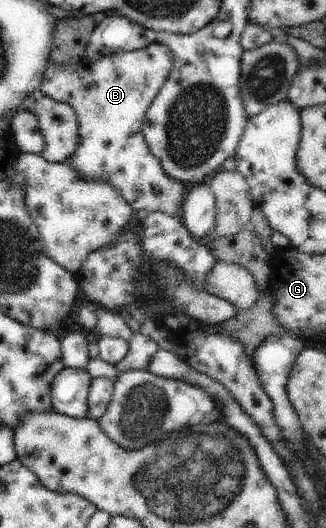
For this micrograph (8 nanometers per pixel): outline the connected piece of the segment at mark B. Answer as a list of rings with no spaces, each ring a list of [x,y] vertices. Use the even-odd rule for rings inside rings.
[[[153,42],[146,48],[115,53],[94,62],[55,64],[49,59],[40,90],[58,102],[68,103],[79,122],[79,145],[70,164],[86,180],[103,180],[114,185],[134,212],[163,212],[180,217],[189,189],[169,179],[158,157],[151,153],[141,126],[146,111],[165,83],[173,65],[171,50]]]

